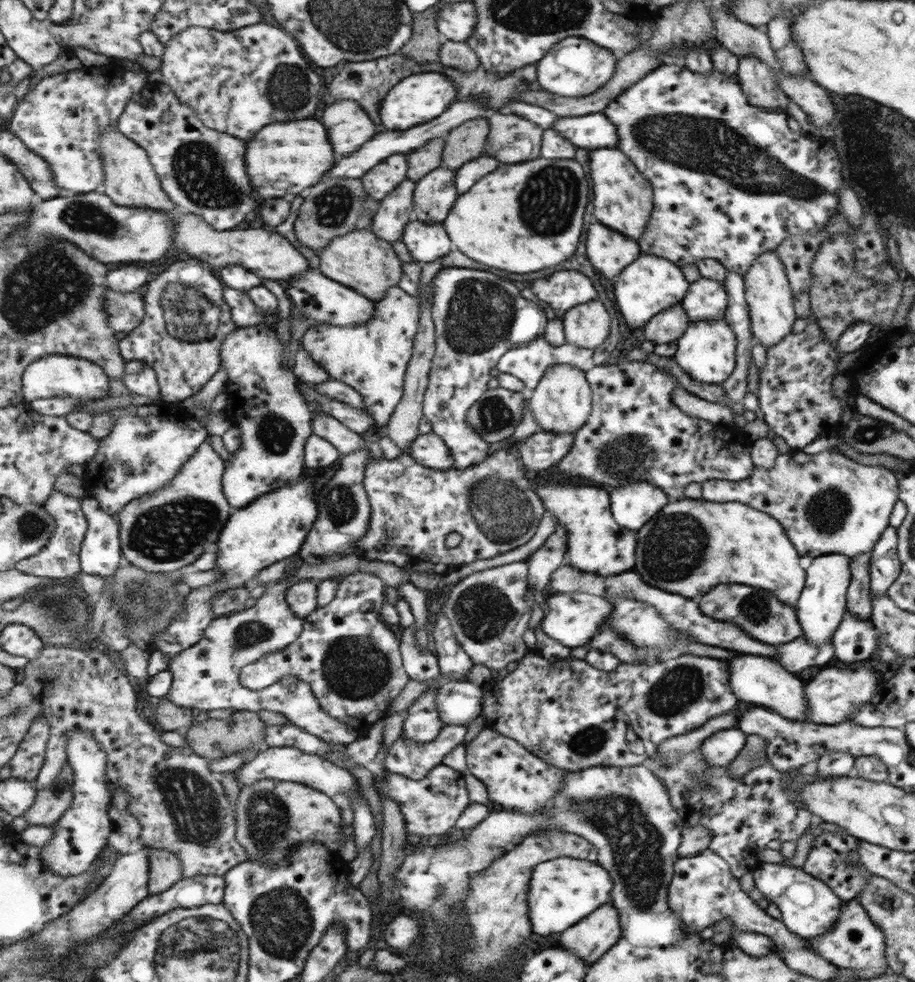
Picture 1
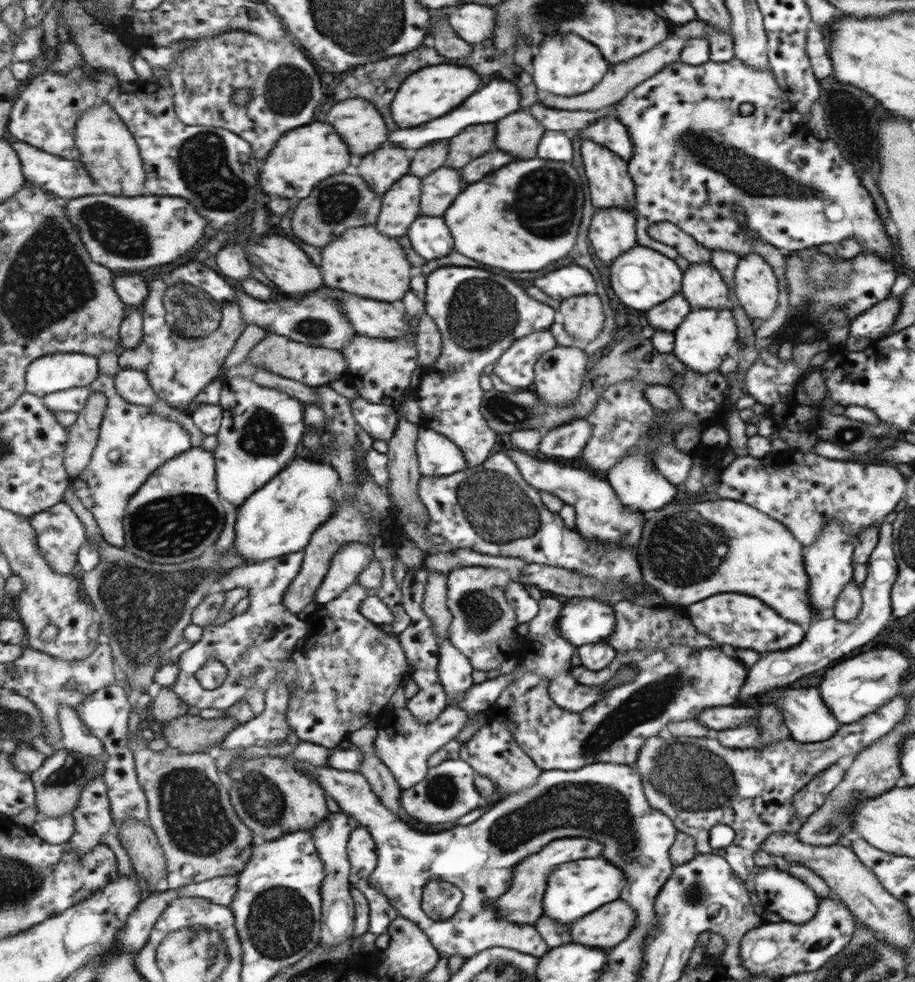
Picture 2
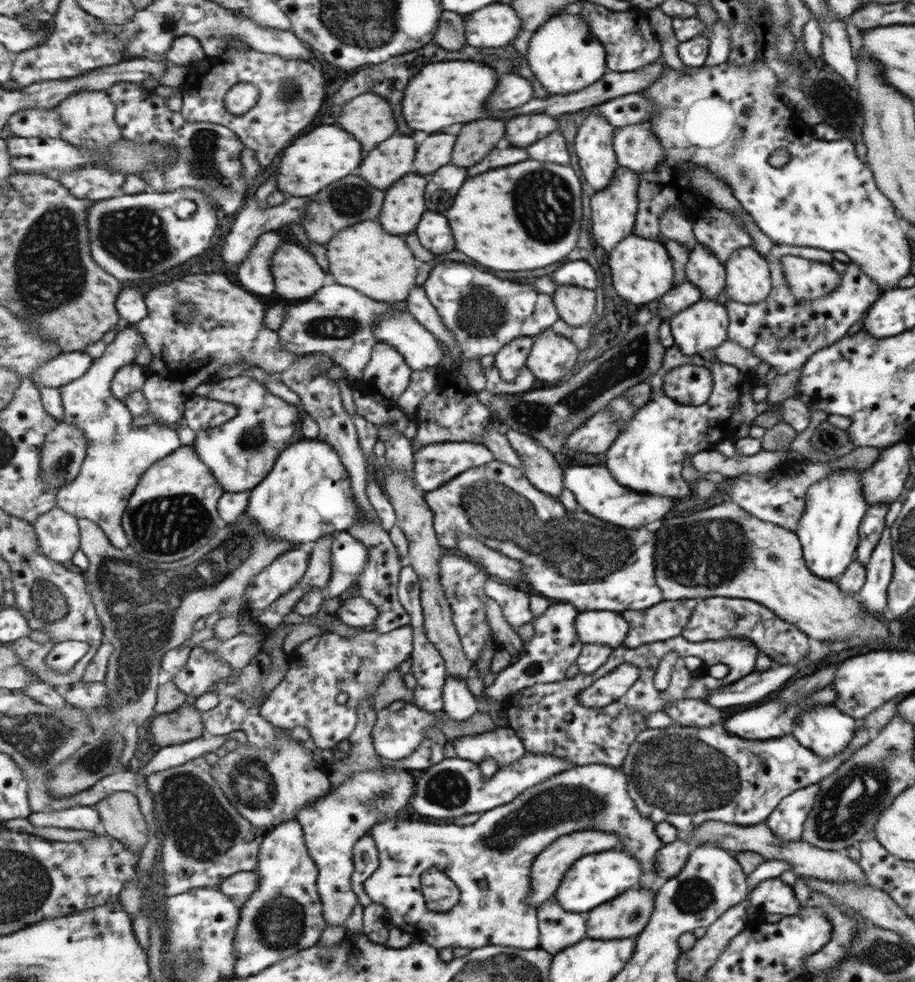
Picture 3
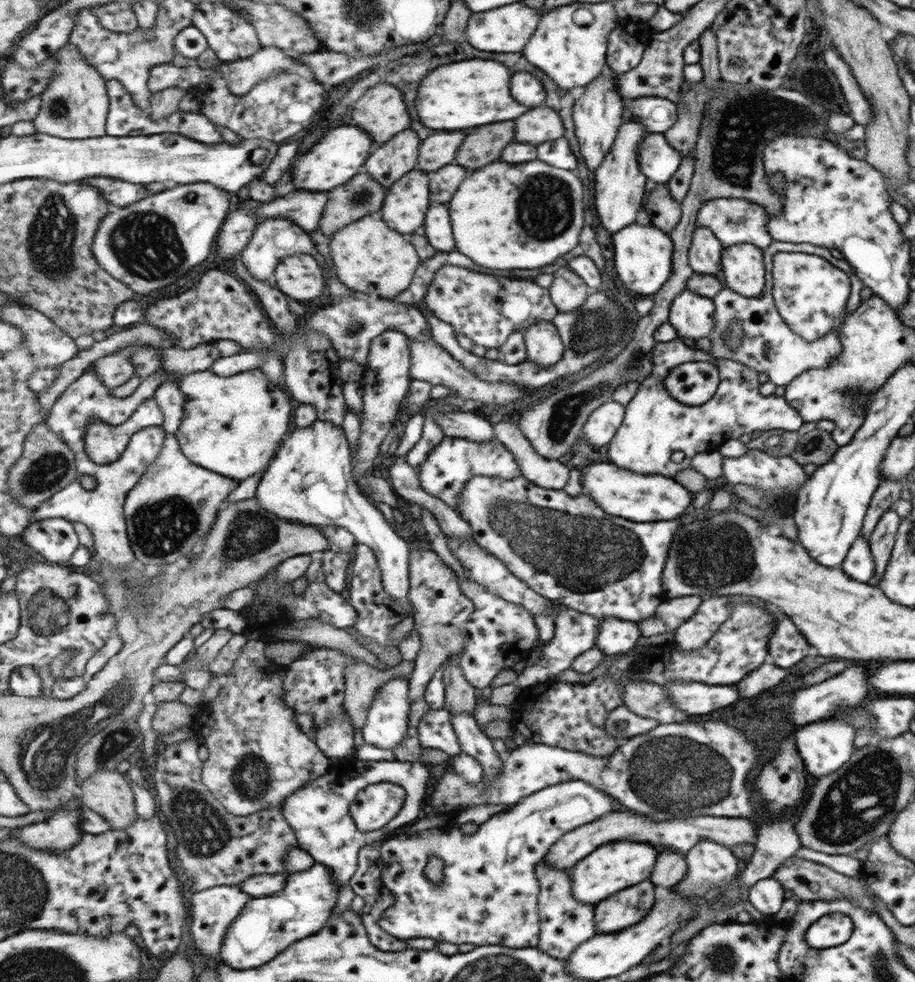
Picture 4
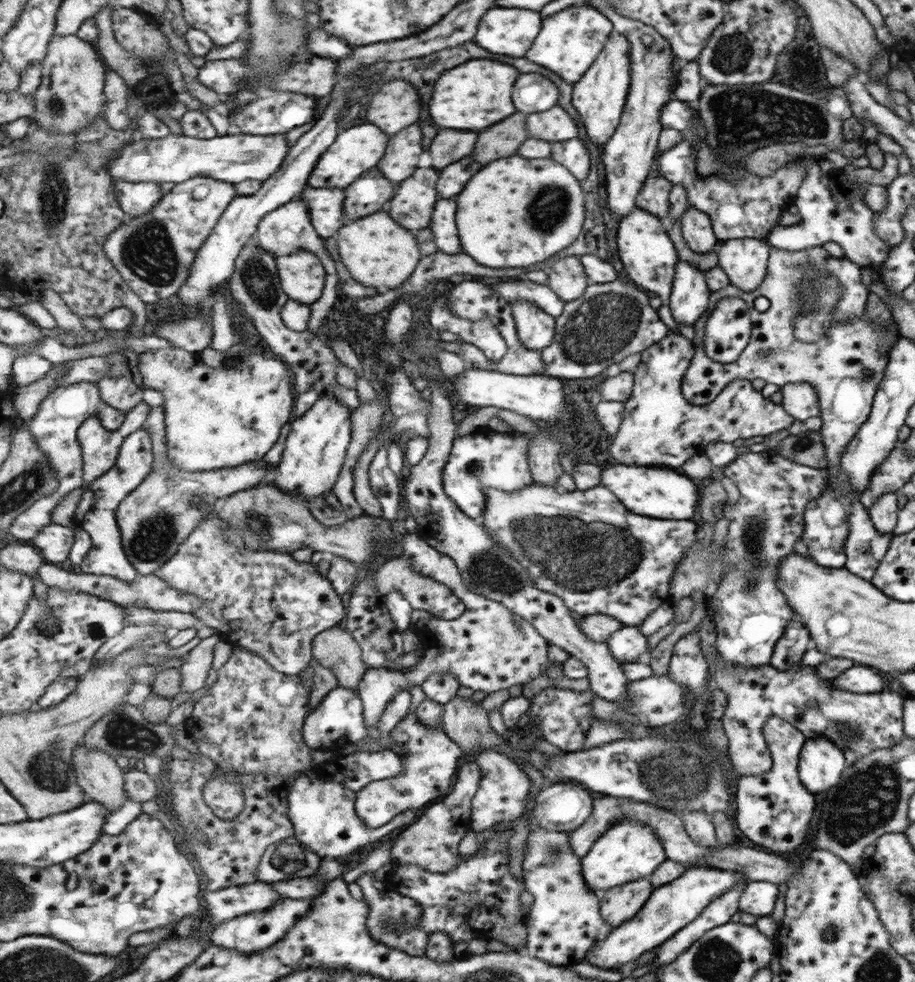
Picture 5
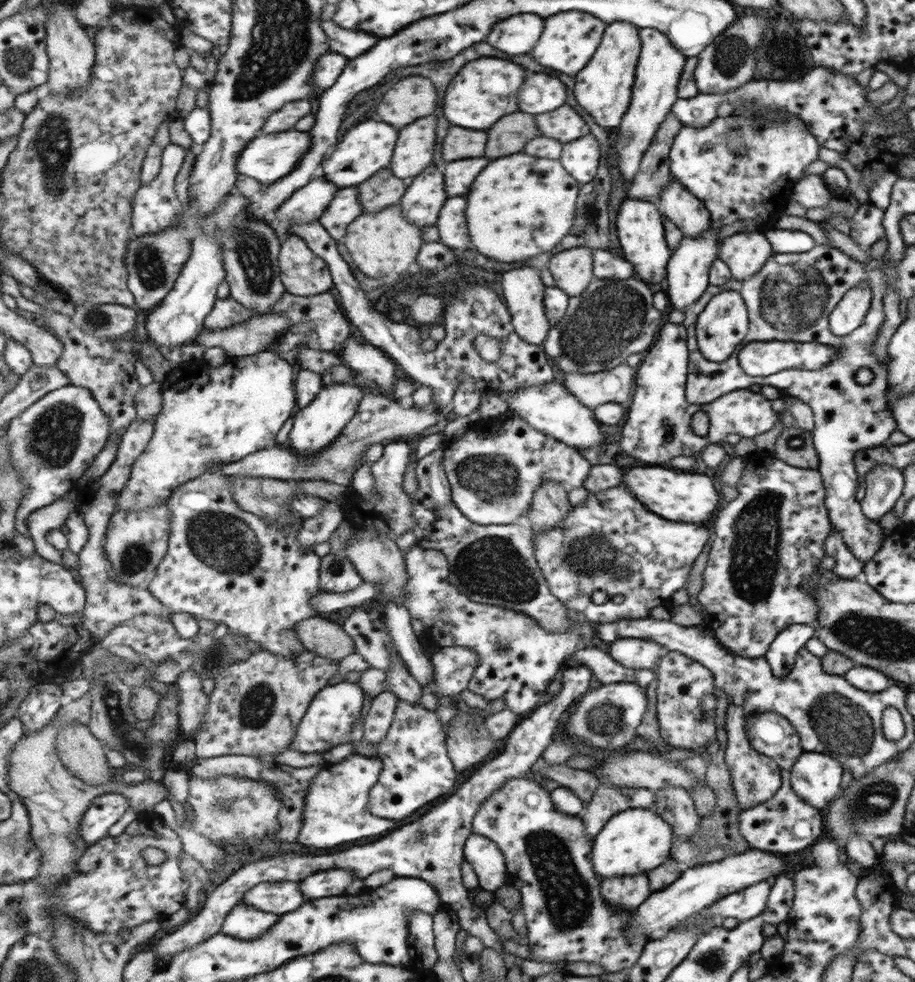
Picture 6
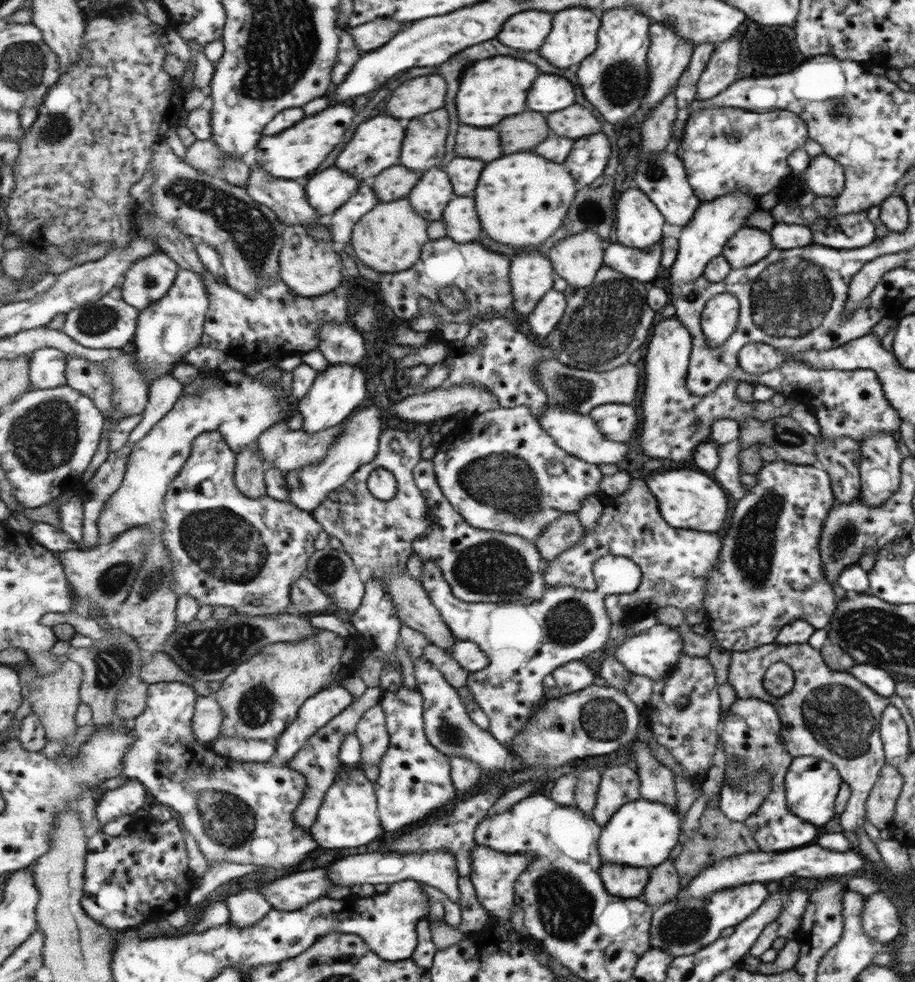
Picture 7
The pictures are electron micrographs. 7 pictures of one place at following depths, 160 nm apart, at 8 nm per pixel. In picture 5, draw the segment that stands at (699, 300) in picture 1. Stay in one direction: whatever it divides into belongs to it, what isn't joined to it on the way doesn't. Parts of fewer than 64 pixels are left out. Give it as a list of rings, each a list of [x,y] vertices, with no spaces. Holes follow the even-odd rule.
[[[688,206],[681,213],[679,222],[681,236],[693,252],[705,254],[710,250],[716,250],[720,242],[714,235],[713,225],[707,213]]]

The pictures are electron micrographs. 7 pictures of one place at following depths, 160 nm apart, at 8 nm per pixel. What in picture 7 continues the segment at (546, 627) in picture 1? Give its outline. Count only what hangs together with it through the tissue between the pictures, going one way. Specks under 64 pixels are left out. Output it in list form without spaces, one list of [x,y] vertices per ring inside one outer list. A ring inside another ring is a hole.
[[[657,624],[647,631],[640,632],[632,637],[627,637],[616,647],[613,656],[621,663],[630,674],[648,676],[651,680],[659,680],[672,669],[682,656],[681,638],[677,627]]]

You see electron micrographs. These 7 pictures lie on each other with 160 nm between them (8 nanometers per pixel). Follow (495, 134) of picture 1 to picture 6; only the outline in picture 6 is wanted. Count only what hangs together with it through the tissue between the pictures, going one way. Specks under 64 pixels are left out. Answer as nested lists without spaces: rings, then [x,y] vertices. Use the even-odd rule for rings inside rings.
[[[565,103],[553,112],[535,116],[535,124],[539,124],[541,136],[555,138],[561,144],[578,139],[589,133],[589,126],[583,122],[583,118],[575,110],[575,107]]]

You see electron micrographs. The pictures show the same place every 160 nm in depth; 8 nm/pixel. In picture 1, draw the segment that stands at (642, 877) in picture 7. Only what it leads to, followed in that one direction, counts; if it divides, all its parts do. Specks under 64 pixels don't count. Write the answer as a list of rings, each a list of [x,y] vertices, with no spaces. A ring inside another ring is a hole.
[[[609,902],[587,915],[581,924],[566,929],[557,936],[560,947],[575,953],[588,966],[614,947],[622,935],[618,911]]]

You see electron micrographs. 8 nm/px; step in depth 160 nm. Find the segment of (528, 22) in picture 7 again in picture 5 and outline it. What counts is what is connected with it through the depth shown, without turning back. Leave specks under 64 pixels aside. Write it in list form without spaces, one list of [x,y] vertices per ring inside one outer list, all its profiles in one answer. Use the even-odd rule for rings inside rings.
[[[495,6],[481,20],[475,42],[495,54],[526,56],[541,24],[535,9]]]

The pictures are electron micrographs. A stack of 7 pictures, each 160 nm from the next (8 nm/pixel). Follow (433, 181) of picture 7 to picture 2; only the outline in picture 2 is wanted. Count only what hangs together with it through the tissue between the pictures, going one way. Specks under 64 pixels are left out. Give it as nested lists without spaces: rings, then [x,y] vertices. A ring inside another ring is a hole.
[[[405,176],[384,194],[377,227],[387,236],[408,236],[411,224],[422,214],[422,179]]]

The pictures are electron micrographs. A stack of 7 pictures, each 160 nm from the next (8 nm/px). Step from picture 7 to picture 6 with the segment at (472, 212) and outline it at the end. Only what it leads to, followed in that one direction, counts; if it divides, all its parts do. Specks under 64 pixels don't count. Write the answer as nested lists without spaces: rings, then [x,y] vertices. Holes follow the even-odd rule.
[[[455,196],[447,200],[447,208],[442,208],[437,226],[440,230],[440,241],[458,252],[469,248],[471,236],[467,228],[467,200]]]

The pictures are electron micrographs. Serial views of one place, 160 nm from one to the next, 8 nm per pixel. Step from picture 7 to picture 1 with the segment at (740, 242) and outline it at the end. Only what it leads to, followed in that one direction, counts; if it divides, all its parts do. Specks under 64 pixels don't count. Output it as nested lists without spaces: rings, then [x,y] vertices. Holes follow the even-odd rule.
[[[775,250],[762,252],[755,265],[742,276],[752,339],[765,350],[777,347],[787,335],[790,335],[796,320],[793,313],[793,289],[790,288],[785,265],[775,252]]]

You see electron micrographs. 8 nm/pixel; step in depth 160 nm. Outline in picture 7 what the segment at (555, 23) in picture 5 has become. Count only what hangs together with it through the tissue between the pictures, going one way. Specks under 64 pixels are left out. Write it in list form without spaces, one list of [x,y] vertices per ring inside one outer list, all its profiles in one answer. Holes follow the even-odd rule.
[[[577,6],[553,16],[555,28],[551,28],[551,36],[547,36],[543,48],[539,48],[539,56],[557,68],[578,65],[595,50],[599,15],[590,8]]]

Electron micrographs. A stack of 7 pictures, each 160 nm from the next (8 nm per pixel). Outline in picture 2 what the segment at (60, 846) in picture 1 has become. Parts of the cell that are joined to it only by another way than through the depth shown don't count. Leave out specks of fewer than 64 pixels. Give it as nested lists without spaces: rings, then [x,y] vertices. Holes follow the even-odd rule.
[[[65,705],[59,709],[58,713],[63,731],[62,748],[91,755],[98,759],[107,758],[106,750],[101,745],[103,741],[91,734],[91,730],[79,718],[77,710]],[[103,774],[96,776],[84,788],[81,801],[73,811],[75,829],[73,837],[69,837],[68,841],[80,855],[99,846],[103,834],[107,834],[114,827],[109,789],[102,776]]]

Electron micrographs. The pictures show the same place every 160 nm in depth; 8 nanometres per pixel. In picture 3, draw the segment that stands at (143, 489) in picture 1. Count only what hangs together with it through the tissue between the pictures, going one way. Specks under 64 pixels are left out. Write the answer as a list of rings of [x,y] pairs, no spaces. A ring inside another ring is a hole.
[[[128,326],[119,331],[116,339],[107,346],[107,352],[100,358],[94,360],[93,367],[83,375],[81,379],[61,388],[62,402],[64,407],[63,421],[74,424],[86,432],[89,444],[87,458],[82,466],[79,476],[70,481],[67,486],[60,488],[58,492],[58,507],[65,512],[71,513],[78,518],[87,518],[95,521],[110,537],[110,541],[120,549],[130,549],[131,541],[123,526],[123,517],[126,508],[130,504],[139,481],[159,460],[166,459],[178,448],[183,446],[181,436],[177,429],[163,424],[150,424],[147,426],[136,426],[134,424],[134,413],[125,405],[125,401],[119,400],[112,392],[112,384],[118,371],[138,359],[139,347],[145,345],[145,338],[134,326]]]

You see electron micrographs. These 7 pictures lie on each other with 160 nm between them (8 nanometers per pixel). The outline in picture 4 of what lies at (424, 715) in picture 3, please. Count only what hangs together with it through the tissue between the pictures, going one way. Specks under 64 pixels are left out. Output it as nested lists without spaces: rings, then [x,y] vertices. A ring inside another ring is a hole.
[[[394,678],[379,688],[374,703],[369,709],[366,725],[362,728],[365,743],[373,747],[394,749],[404,741],[409,728],[408,716],[412,706],[410,703],[410,679]]]

